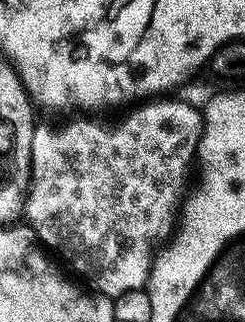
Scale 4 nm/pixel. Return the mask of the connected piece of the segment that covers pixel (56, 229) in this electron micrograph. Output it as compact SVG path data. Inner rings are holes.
M155 97L140 102L112 127L95 119L75 117L79 131L79 159L75 161L71 161L73 127L67 123L67 135L61 133L53 137L53 145L61 147L55 147L57 151L51 155L45 147L49 139L45 121L36 122L31 142L31 182L27 185L22 209L26 226L34 229L36 240L48 252L56 251L81 278L88 279L98 294L114 297L129 293L129 289L146 288L157 252L176 230L181 204L189 191L187 178L191 175L191 162L196 162L199 138L203 136L203 113L198 106L190 107L171 98L175 97Z

